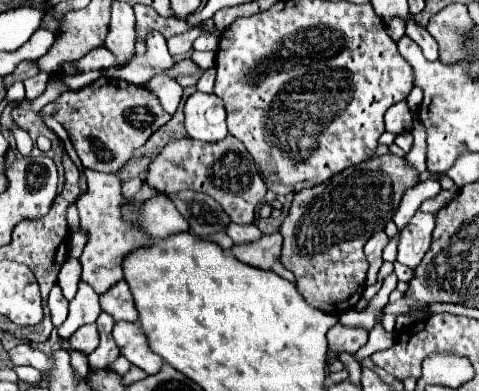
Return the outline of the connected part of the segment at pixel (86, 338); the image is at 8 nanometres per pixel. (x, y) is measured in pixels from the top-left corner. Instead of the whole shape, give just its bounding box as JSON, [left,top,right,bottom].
[67,324,99,352]

